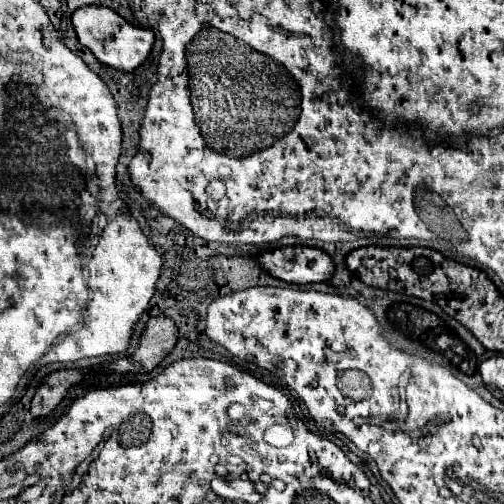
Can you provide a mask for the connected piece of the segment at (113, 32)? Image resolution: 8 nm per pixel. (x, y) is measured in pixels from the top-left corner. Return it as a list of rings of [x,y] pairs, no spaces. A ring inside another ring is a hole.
[[[87,5],[87,7],[77,9],[73,13],[73,27],[75,27],[77,39],[83,47],[87,47],[101,63],[105,63],[113,69],[119,69],[119,71],[137,69],[149,55],[153,41],[155,41],[151,29],[133,27],[121,15],[117,15],[113,9],[103,7],[103,5]]]

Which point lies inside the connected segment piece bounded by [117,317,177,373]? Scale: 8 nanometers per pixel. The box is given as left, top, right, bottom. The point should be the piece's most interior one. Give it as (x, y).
(158, 338)

